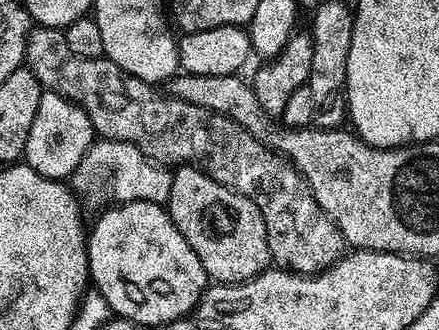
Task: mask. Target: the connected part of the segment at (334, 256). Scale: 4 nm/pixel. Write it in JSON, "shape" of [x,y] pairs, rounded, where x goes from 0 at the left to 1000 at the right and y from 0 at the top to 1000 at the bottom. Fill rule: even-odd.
{"shape":[[[73,82],[62,106],[59,203],[84,236],[84,248],[109,279],[128,279],[162,303],[194,333],[207,385],[214,388],[219,415],[239,424],[273,424],[312,442],[337,485],[364,503],[442,503],[483,533],[494,552],[538,576],[556,573],[558,527],[567,527],[569,545],[581,558],[595,558],[613,539],[626,539],[636,570],[626,597],[579,597],[581,618],[597,630],[608,718],[613,721],[613,758],[624,797],[633,809],[651,812],[683,830],[715,830],[743,824],[754,803],[781,785],[786,773],[786,730],[777,697],[731,636],[731,624],[713,600],[708,567],[690,530],[654,491],[640,506],[647,473],[624,448],[608,448],[585,418],[576,418],[547,376],[506,352],[492,339],[467,333],[458,321],[440,321],[431,309],[394,303],[378,285],[344,291],[346,270],[321,236],[298,230],[276,200],[257,185],[223,170],[221,176],[185,176],[157,152],[148,127],[148,103],[130,85]]]}

